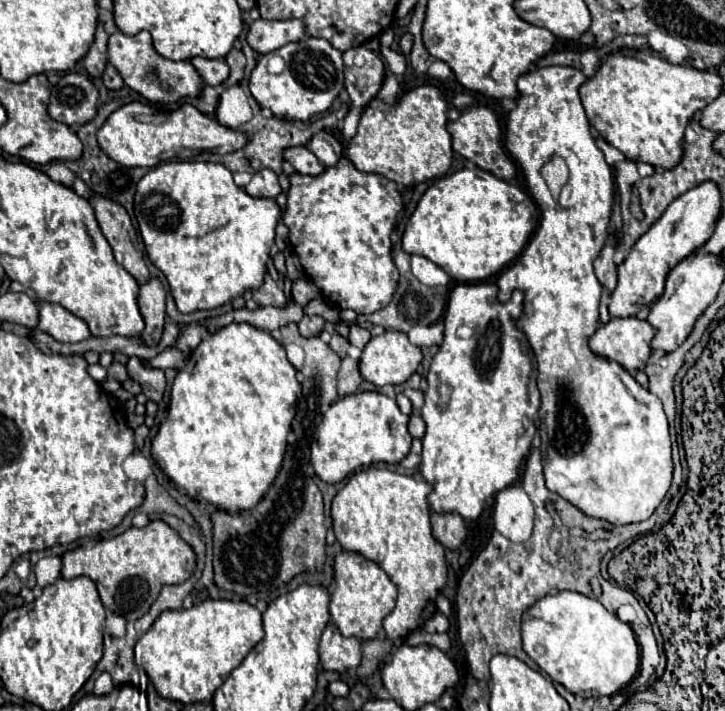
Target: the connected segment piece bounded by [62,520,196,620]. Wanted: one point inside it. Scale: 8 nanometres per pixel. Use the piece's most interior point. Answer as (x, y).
(129, 570)

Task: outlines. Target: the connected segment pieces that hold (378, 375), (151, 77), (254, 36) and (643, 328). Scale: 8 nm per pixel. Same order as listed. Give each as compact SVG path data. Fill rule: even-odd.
M386 330L380 336L372 336L364 346L358 368L364 380L382 388L384 384L404 384L420 362L420 348L410 344L404 332Z
M120 30L114 32L108 40L108 62L120 72L128 88L132 88L152 104L174 104L180 98L196 98L204 88L204 80L196 72L196 68L188 60L174 62L160 56L152 46L150 32L146 30L138 32L136 36L126 36Z
M256 20L250 24L248 44L258 54L268 54L282 48L288 42L306 40L308 32L302 20Z
M636 316L612 318L590 338L590 350L616 360L634 374L646 366L652 354L650 342L654 334L656 328L652 328L648 320L640 320Z

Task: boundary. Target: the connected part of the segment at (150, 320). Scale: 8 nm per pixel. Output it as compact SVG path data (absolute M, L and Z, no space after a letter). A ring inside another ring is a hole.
M150 278L148 284L140 286L138 304L146 322L146 328L142 330L140 338L146 346L156 346L160 342L162 328L166 322L166 292L156 278Z

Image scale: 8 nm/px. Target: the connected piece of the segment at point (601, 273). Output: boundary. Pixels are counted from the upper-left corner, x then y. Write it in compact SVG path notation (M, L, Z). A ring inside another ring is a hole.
M606 244L600 252L600 256L596 258L594 262L594 272L600 280L600 284L612 292L614 286L616 286L616 264L614 264L614 250L616 250L616 244Z

